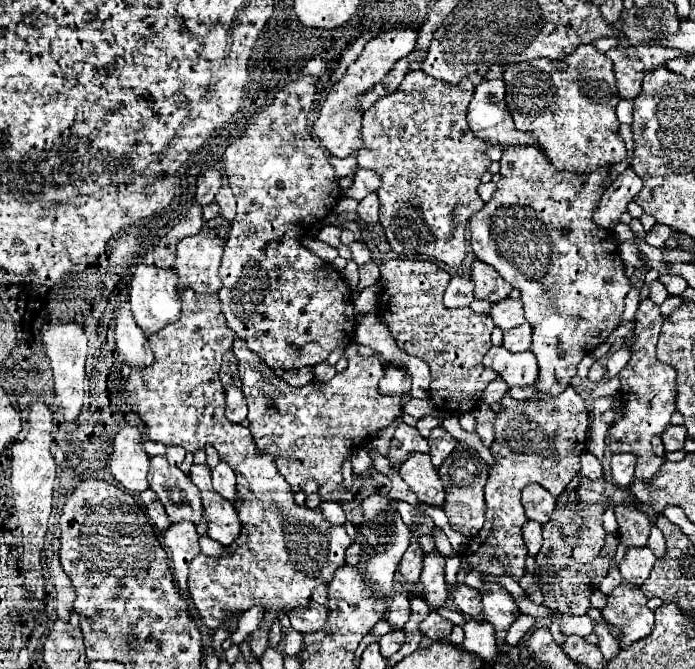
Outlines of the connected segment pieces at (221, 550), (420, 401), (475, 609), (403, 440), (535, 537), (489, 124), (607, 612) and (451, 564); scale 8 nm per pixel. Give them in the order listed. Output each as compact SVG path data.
M202 536L202 538L200 538L200 550L202 550L202 554L206 554L206 556L226 556L226 552L228 552L226 546L214 542L214 540L208 538L208 536Z
M412 398L406 406L404 406L404 412L414 416L414 418L424 418L428 414L434 412L434 404L430 404L430 398Z
M456 584L450 588L450 602L462 612L462 614L468 614L472 618L482 618L480 616L480 592L466 586L466 584Z
M398 424L396 432L394 432L394 438L390 442L388 460L390 460L390 466L394 470L398 470L398 466L404 462L404 458L410 452L428 452L428 450L430 450L430 446L428 446L426 438L422 438L420 432L414 426Z
M528 520L524 526L522 526L522 538L526 542L526 548L528 548L528 554L534 558L542 546L542 526L538 522L532 522Z
M502 78L496 80L482 80L474 96L468 104L468 126L470 130L482 138L490 140L498 146L508 144L536 144L536 140L524 132L514 128L512 116L506 108L506 84Z
M620 584L614 588L612 596L608 596L608 604L602 610L602 616L622 628L620 648L630 646L632 642L650 636L654 630L654 612L646 606L646 596L640 588L632 588L628 584Z
M454 554L454 556L446 556L446 580L448 584L456 584L456 574L458 574L458 568L460 568L460 556Z

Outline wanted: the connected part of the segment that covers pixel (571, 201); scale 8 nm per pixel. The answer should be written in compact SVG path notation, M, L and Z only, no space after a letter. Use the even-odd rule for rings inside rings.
M514 146L504 148L500 163L492 162L488 171L494 175L499 169L502 178L492 194L492 200L470 218L470 244L478 260L490 264L506 282L512 284L512 288L518 288L522 294L520 298L524 302L526 320L534 328L530 350L536 354L540 366L540 374L534 384L538 394L532 398L540 398L544 394L556 396L570 384L570 378L576 376L578 362L596 346L606 342L612 330L620 324L624 296L630 290L614 230L598 228L592 220L594 208L604 192L604 182L610 178L614 164L610 164L610 168L598 168L598 172L582 172L582 176L578 176L574 172L558 172L540 148ZM556 228L562 228L564 238L570 242L570 250L564 254L552 250L552 244L556 244L552 240L552 234L558 232Z

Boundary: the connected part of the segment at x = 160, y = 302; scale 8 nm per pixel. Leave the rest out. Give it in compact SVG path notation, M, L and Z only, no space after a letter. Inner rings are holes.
M140 264L136 268L134 280L132 280L132 290L130 290L130 306L132 306L132 314L136 324L142 328L144 336L152 336L154 332L162 330L166 324L178 320L180 316L180 296L178 296L178 288L176 288L176 272L174 270L162 270L156 266L146 266Z

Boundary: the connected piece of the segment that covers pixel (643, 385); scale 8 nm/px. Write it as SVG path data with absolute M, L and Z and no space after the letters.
M644 298L638 304L636 316L634 316L634 336L630 344L630 360L622 368L620 376L620 392L618 398L624 404L624 416L620 422L610 426L610 450L616 452L632 452L636 454L636 472L638 480L650 480L660 466L664 464L662 458L654 456L650 440L656 434L662 434L664 428L670 424L672 414L676 412L676 372L668 364L662 364L656 358L656 342L662 328L664 316L660 314L660 306L654 304L650 298Z

